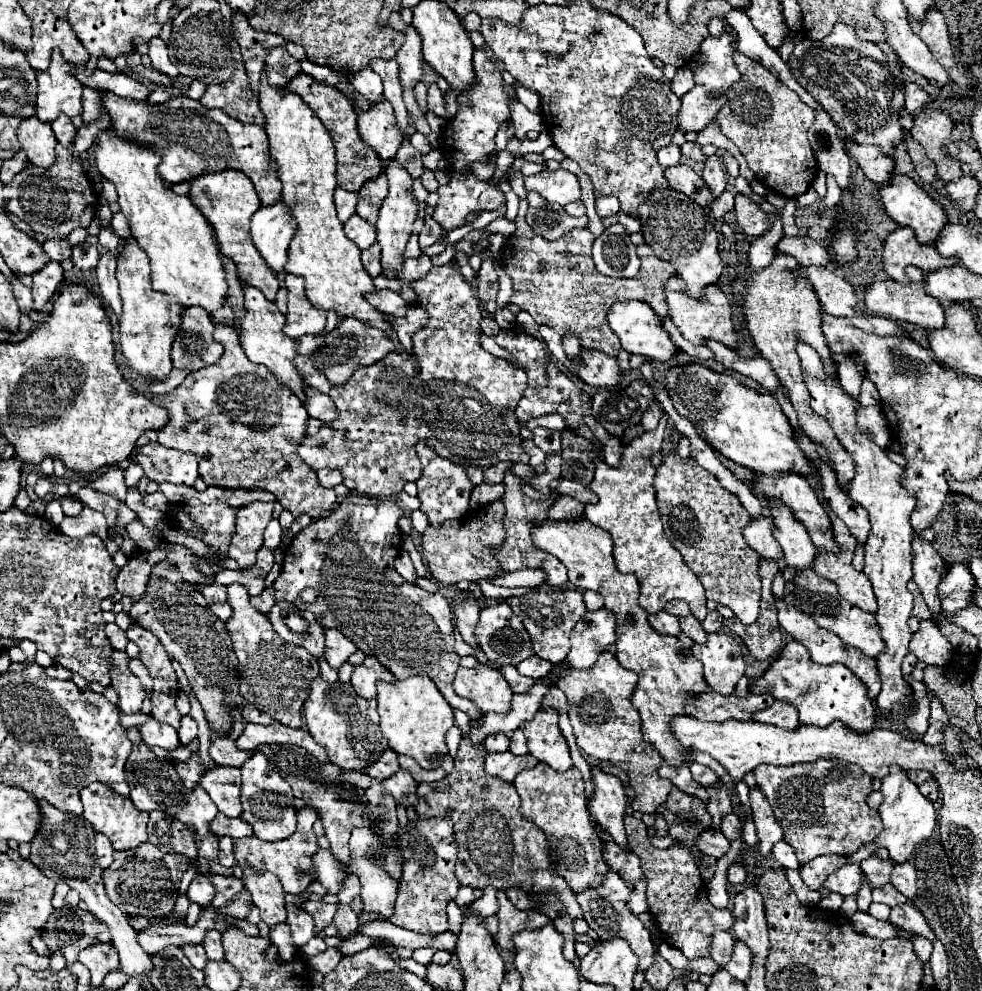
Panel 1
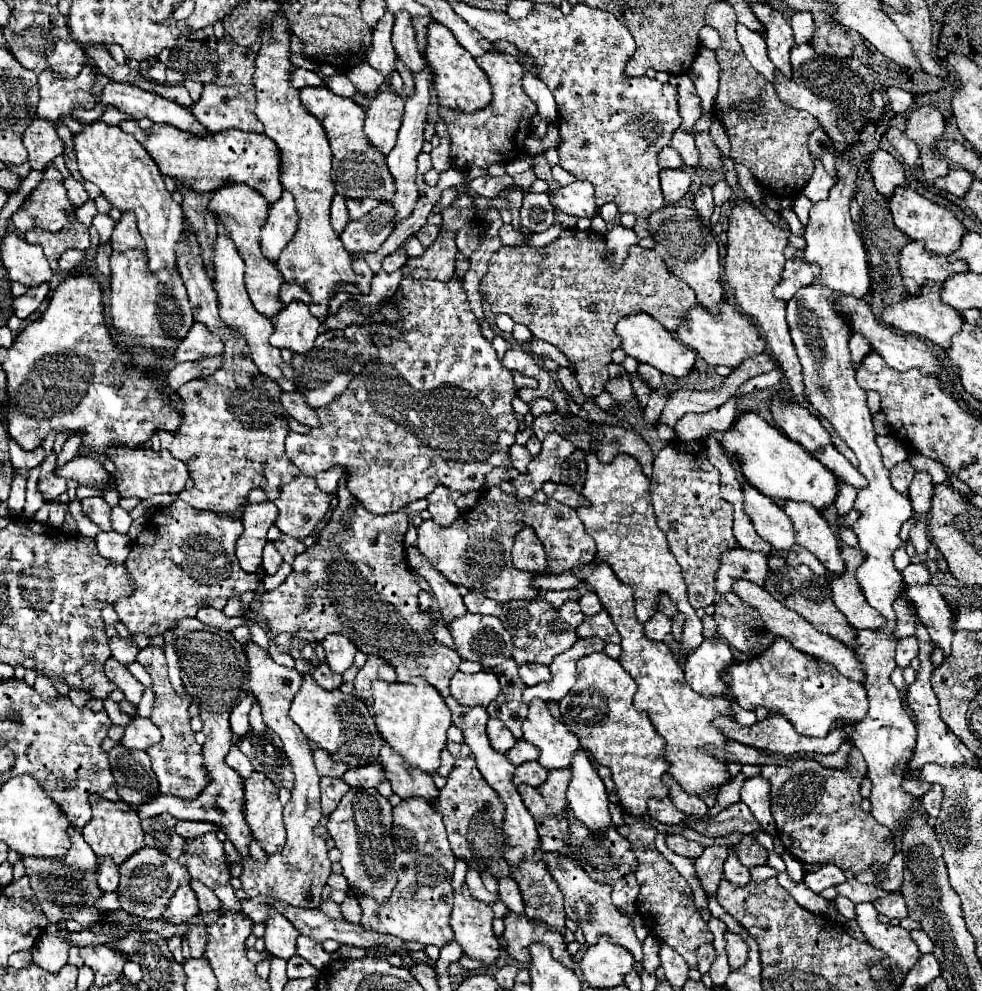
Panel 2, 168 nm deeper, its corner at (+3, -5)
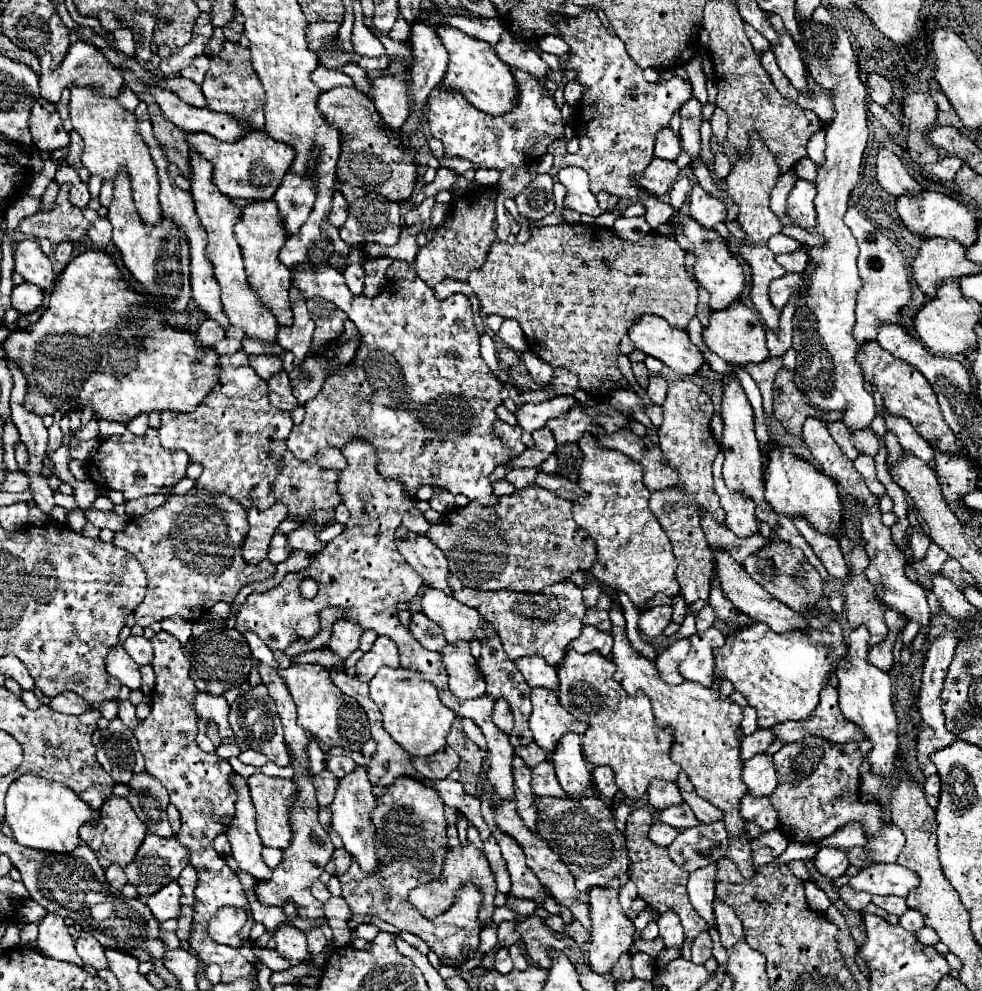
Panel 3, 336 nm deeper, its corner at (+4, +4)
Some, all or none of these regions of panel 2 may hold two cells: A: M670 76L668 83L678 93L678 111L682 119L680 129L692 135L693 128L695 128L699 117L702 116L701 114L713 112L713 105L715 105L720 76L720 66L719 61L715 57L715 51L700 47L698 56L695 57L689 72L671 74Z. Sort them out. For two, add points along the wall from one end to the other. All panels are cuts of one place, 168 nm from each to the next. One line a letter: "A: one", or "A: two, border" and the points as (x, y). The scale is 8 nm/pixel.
A: two, border (686, 73), (692, 81), (698, 95), (699, 105), (704, 112)

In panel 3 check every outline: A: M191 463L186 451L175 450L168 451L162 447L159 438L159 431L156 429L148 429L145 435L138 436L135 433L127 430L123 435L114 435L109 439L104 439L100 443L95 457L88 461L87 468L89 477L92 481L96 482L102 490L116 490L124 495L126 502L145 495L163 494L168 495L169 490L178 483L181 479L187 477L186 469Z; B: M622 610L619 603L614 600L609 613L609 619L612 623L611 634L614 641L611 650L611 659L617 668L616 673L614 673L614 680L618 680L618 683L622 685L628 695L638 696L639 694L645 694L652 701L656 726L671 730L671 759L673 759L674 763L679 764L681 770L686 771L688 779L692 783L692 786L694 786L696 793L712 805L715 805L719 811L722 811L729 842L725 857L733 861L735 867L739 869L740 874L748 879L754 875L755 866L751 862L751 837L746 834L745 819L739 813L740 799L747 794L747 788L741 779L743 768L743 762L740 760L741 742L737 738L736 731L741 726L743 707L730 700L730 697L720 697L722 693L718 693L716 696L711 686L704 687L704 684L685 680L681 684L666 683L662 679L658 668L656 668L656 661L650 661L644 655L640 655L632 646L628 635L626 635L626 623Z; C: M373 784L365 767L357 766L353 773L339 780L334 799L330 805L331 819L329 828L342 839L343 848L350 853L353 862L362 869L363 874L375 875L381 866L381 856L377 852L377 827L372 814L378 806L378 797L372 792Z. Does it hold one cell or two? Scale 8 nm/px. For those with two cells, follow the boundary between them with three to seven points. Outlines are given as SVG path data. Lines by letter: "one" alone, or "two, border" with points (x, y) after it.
A: one
B: one
C: one

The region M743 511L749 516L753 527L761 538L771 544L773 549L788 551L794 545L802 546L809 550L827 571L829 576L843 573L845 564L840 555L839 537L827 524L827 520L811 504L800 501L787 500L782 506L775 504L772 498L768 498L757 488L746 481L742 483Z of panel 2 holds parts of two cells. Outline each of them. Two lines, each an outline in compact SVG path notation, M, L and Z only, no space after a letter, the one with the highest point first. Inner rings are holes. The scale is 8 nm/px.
M746 481L742 483L742 491L743 511L751 519L757 534L779 552L790 550L795 545L795 532L782 506Z
M787 500L782 508L792 522L795 545L809 550L827 568L829 576L843 573L845 564L837 542L839 537L822 514L804 501Z

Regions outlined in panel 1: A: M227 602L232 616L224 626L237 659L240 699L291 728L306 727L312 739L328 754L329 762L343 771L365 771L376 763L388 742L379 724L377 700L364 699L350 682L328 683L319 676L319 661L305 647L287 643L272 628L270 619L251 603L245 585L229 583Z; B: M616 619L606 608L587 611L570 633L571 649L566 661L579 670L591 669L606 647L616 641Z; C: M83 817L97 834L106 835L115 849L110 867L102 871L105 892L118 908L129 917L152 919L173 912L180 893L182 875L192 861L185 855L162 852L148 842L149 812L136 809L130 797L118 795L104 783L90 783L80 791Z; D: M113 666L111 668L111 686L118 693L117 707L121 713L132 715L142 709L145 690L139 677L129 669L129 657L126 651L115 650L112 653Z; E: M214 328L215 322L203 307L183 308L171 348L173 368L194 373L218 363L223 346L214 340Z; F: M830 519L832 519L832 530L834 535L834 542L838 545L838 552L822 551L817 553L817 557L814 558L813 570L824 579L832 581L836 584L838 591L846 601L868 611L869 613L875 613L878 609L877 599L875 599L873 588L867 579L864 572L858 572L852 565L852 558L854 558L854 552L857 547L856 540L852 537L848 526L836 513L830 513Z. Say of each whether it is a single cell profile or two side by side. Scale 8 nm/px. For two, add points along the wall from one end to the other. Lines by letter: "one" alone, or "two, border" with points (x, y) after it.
A: two, border (318, 676), (309, 684), (309, 692), (302, 703), (304, 726)
B: one
C: two, border (147, 840), (133, 848), (114, 850)
D: one
E: one
F: one

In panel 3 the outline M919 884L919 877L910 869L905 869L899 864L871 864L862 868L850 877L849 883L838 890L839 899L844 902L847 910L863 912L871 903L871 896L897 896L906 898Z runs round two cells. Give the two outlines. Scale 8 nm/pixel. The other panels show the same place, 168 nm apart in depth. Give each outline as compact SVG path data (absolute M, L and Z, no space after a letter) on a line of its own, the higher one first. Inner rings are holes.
M871 864L866 868L862 868L850 877L850 887L854 891L870 893L871 896L897 896L906 898L910 891L913 891L919 884L919 877L914 874L910 869L905 869L899 864Z
M843 885L837 890L839 899L844 902L847 910L863 912L868 903L871 903L870 893L854 891L850 885Z

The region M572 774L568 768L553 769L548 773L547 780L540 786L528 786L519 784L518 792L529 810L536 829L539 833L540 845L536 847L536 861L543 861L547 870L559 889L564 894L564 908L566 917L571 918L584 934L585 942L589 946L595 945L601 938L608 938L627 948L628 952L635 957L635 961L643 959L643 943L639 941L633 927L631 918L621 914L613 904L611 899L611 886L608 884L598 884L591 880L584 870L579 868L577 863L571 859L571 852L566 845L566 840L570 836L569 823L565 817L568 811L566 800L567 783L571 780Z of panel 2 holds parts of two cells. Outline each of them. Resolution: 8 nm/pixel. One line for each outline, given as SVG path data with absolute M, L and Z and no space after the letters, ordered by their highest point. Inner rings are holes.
M568 768L553 769L548 773L547 780L540 786L528 786L527 784L519 784L518 792L525 803L525 807L529 810L533 820L535 820L536 829L539 833L539 847L542 848L544 854L557 854L570 857L571 852L566 845L566 840L570 836L569 823L565 817L568 811L566 800L567 783L571 780L572 774Z
M536 847L536 861L543 861L547 870L559 889L564 894L564 908L566 917L571 918L584 934L585 942L589 946L595 945L601 938L608 938L627 948L628 952L635 957L635 961L643 959L643 943L639 941L633 927L631 918L621 914L613 904L611 899L611 886L608 884L598 884L591 880L584 870L579 868L577 863L571 859L557 854L544 854L542 848Z

